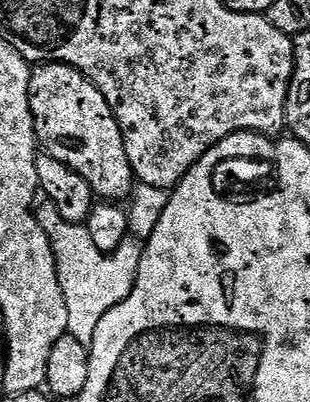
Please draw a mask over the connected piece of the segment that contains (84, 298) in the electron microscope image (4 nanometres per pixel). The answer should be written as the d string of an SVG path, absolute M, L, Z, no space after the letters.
M42 201L35 213L43 232L47 232L47 240L51 240L63 300L67 300L69 334L75 336L79 344L90 347L95 340L95 328L99 328L99 320L103 320L103 316L107 316L115 304L123 304L123 300L127 300L135 288L139 264L145 251L142 239L127 237L113 254L104 254L91 240L88 225L63 220L52 201Z

